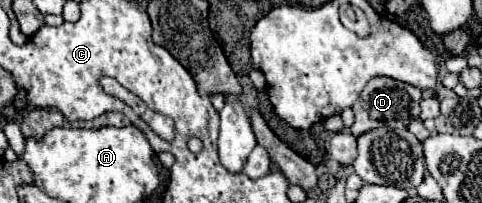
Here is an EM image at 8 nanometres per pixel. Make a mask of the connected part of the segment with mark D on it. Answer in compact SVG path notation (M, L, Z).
M371 78L369 84L365 86L365 90L361 92L359 100L353 106L355 112L355 124L351 126L351 132L355 138L359 138L361 134L381 128L381 126L389 126L389 128L407 128L411 120L419 118L419 102L421 102L421 90L417 90L411 84L405 82L397 82L393 78Z

